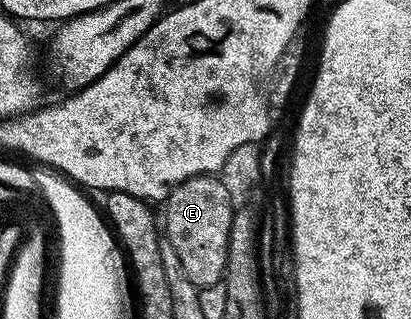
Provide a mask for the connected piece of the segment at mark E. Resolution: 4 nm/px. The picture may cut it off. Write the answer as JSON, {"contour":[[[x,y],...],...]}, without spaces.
{"contour":[[[214,174],[193,176],[191,180],[177,184],[166,197],[164,207],[164,236],[176,250],[188,278],[199,290],[223,283],[226,259],[230,257],[230,227],[234,225],[236,209],[219,177]]]}

